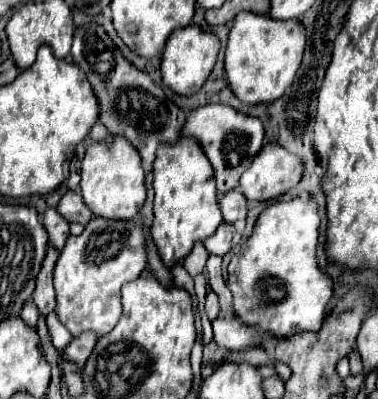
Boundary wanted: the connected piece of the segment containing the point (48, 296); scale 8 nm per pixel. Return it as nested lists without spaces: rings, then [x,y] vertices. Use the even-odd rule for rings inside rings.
[[[48,247],[46,251],[46,259],[42,263],[42,269],[40,269],[40,275],[36,279],[36,291],[34,291],[34,303],[38,307],[38,313],[40,315],[48,315],[54,311],[56,307],[56,293],[54,293],[54,285],[52,285],[52,273],[54,273],[54,265],[56,265],[56,259],[58,259],[58,251],[54,251],[52,247]]]

